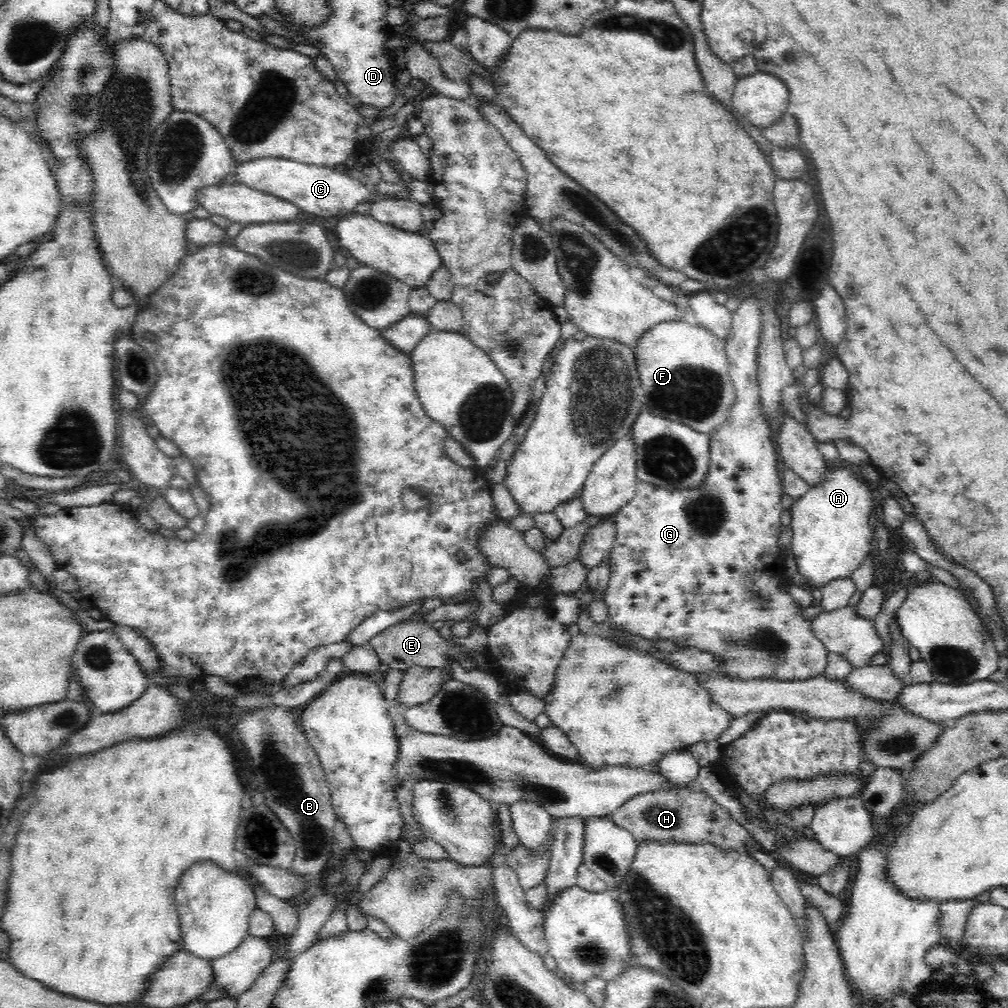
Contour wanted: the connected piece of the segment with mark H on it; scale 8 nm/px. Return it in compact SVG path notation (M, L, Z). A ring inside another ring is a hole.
M687 786L679 789L668 788L666 790L658 790L656 792L645 792L634 796L633 799L627 800L615 810L612 814L612 821L616 825L630 831L636 842L640 844L645 840L654 840L658 843L667 843L668 841L678 841L678 843L700 844L712 843L718 845L722 849L744 849L745 842L748 838L748 830L742 827L736 819L728 813L728 810L716 803L705 791L691 792Z

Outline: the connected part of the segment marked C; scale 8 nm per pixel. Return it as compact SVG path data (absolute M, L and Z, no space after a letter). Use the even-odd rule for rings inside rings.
M260 158L248 160L244 164L234 163L232 168L236 174L237 181L258 189L260 192L270 193L280 199L290 201L310 212L310 214L348 214L352 212L358 204L373 202L378 198L366 186L361 175L356 173L342 173L335 168L318 166L314 164L304 164L295 160Z

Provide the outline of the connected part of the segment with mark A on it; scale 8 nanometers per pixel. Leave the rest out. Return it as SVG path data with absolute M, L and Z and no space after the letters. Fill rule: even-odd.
M848 463L828 466L822 484L809 488L796 500L790 512L793 531L792 551L799 573L810 586L821 588L835 578L850 577L869 556L873 547L873 532L870 518L874 511L874 486L867 484Z

